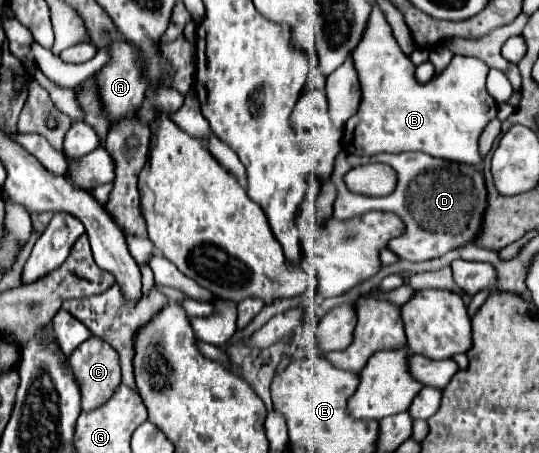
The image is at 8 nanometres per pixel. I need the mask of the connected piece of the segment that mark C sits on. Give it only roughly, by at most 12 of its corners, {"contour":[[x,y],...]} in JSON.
{"contour":[[99,337],[68,358],[81,409],[105,403],[121,383],[119,355]]}

